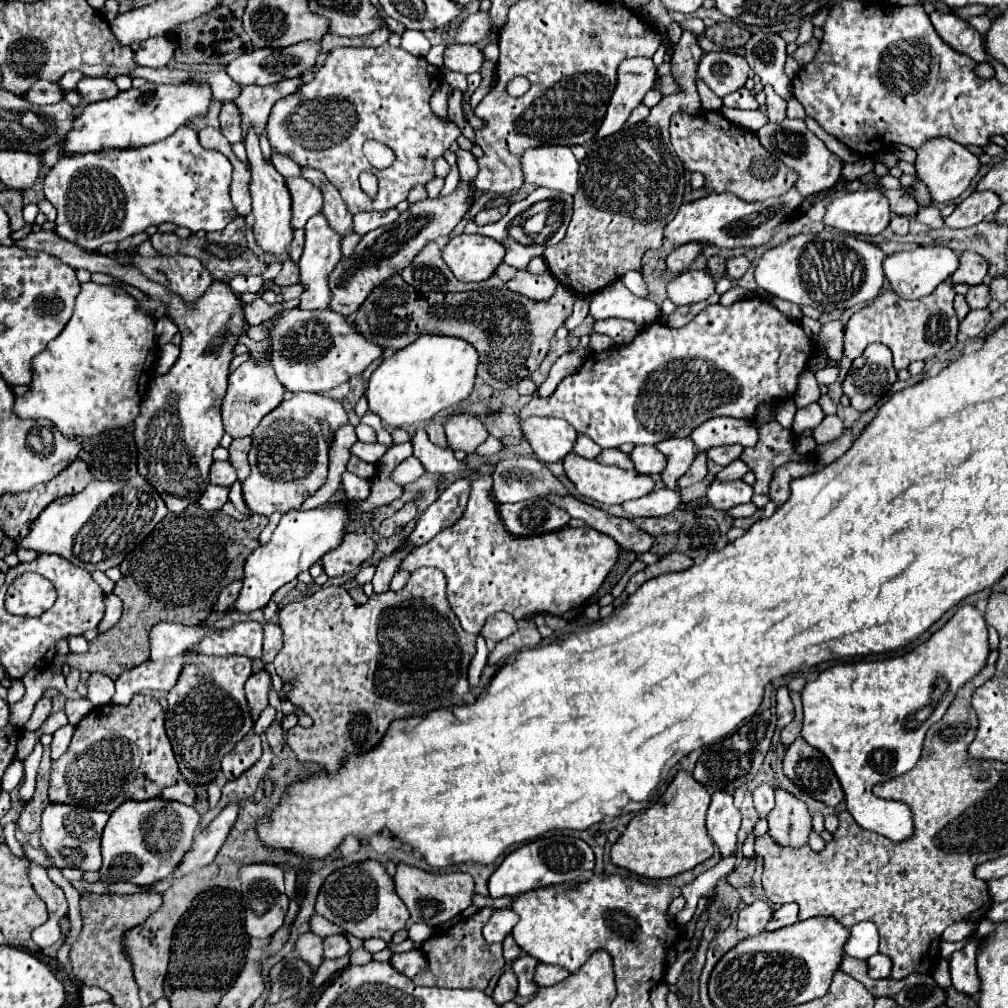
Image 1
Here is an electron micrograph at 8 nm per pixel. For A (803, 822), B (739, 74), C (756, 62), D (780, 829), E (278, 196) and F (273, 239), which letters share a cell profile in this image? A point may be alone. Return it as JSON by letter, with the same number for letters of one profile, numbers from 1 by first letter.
{"A":1,"B":2,"C":3,"D":1,"E":4,"F":4}

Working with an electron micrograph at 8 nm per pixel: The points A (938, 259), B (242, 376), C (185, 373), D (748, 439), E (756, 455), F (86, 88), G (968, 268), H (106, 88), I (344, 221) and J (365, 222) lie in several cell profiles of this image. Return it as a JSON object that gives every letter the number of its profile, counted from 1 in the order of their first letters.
{"A":1,"B":2,"C":3,"D":4,"E":5,"F":6,"G":7,"H":6,"I":8,"J":9}

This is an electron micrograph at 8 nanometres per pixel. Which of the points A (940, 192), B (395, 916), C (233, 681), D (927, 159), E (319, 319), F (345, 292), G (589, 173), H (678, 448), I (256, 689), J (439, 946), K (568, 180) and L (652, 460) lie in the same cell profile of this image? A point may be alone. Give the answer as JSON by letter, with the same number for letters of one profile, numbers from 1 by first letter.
{"A":1,"B":2,"C":3,"D":1,"E":4,"F":5,"G":6,"H":7,"I":8,"J":9,"K":10,"L":11}

